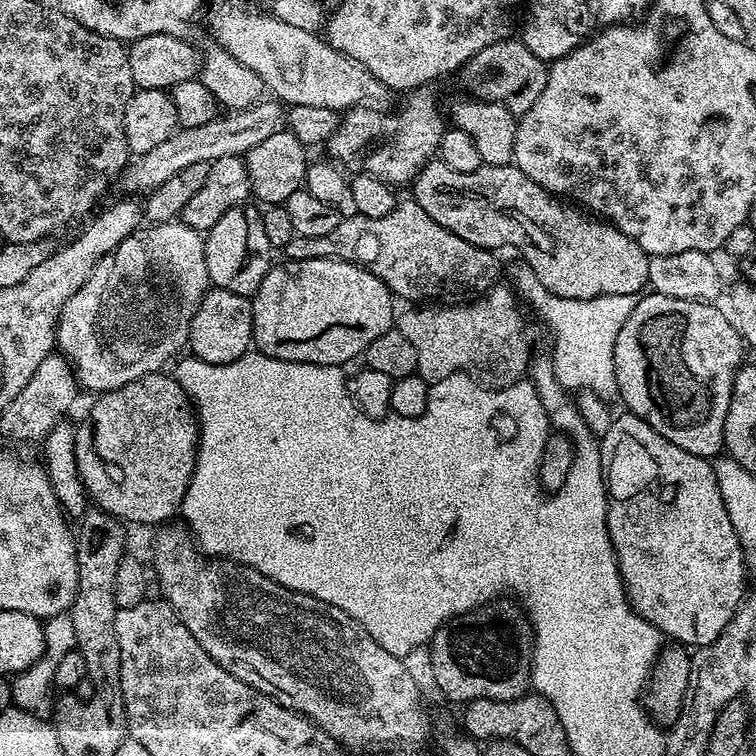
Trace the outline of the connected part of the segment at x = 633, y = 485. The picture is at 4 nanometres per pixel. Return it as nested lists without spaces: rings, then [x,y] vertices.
[[[631,414],[617,415],[612,421],[612,425],[602,433],[599,441],[600,462],[606,466],[606,491],[608,493],[608,537],[612,543],[612,549],[616,555],[616,561],[620,567],[620,576],[624,580],[624,592],[628,595],[628,601],[632,603],[632,609],[646,622],[650,622],[669,641],[675,642],[680,646],[687,646],[695,650],[714,642],[722,630],[734,618],[736,611],[742,607],[740,600],[744,596],[744,576],[746,577],[746,565],[744,563],[744,551],[740,545],[738,534],[730,522],[730,514],[726,514],[726,506],[722,502],[722,494],[718,490],[716,475],[712,469],[712,464],[703,456],[695,456],[682,446],[674,446],[658,430],[651,428],[645,420]]]

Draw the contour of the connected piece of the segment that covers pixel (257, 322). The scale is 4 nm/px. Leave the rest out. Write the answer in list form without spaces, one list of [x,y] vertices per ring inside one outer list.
[[[330,256],[309,260],[285,259],[283,263],[269,268],[258,290],[250,297],[255,351],[286,362],[344,366],[355,356],[356,359],[363,357],[374,338],[393,331],[392,292],[367,267]]]

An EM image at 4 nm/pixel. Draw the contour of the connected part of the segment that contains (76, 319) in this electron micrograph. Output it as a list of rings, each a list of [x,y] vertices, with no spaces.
[[[182,222],[137,228],[111,254],[100,259],[88,281],[70,298],[60,315],[56,343],[72,365],[77,385],[89,388],[92,394],[103,394],[134,382],[134,378],[161,371],[167,360],[175,361],[181,355],[179,352],[185,351],[196,305],[209,288],[204,236],[198,230]]]

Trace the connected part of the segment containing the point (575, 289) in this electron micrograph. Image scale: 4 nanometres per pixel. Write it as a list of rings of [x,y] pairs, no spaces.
[[[433,158],[424,165],[416,179],[410,185],[411,199],[415,200],[438,226],[458,234],[466,242],[479,248],[501,250],[513,248],[521,252],[523,263],[528,264],[538,274],[538,282],[546,286],[550,294],[558,294],[558,298],[574,298],[589,300],[610,294],[630,294],[636,296],[649,287],[650,274],[649,255],[622,230],[609,224],[603,218],[597,218],[571,203],[565,202],[559,196],[553,196],[538,182],[526,178],[515,163],[494,166],[482,166],[470,174],[458,174],[458,170],[450,170],[441,160]]]

